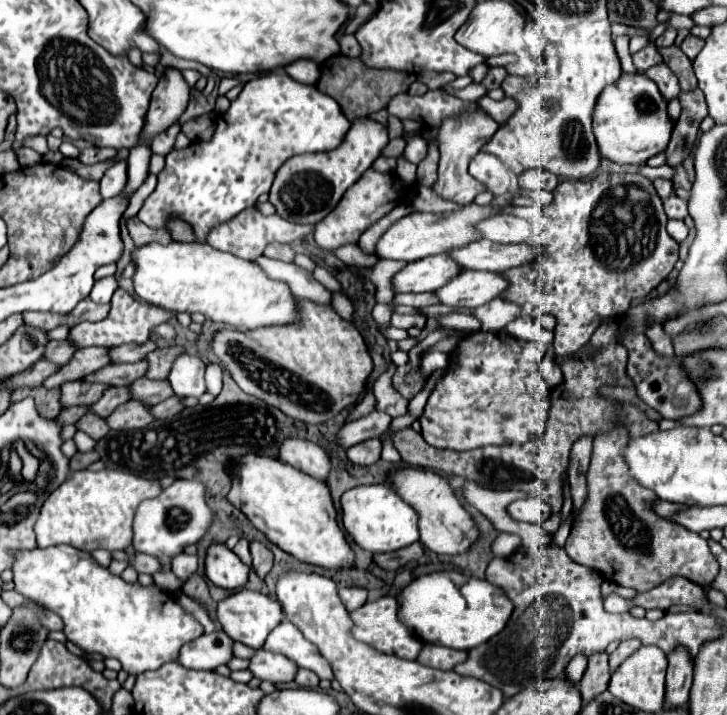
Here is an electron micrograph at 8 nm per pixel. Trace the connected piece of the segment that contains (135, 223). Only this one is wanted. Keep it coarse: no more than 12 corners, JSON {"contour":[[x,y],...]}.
{"contour":[[138,217],[126,219],[136,245],[170,243],[166,229],[146,227]]}

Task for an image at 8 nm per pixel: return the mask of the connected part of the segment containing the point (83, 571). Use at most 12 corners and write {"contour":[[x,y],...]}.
{"contour":[[70,545],[22,551],[16,591],[140,675],[204,627]]}

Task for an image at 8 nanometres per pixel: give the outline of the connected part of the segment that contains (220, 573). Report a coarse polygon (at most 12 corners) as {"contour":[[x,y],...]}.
{"contour":[[210,545],[206,577],[242,589],[250,567],[226,545]]}

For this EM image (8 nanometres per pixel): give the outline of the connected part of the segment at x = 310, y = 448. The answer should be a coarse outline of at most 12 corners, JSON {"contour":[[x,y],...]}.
{"contour":[[286,439],[280,459],[320,481],[332,461],[320,445]]}

